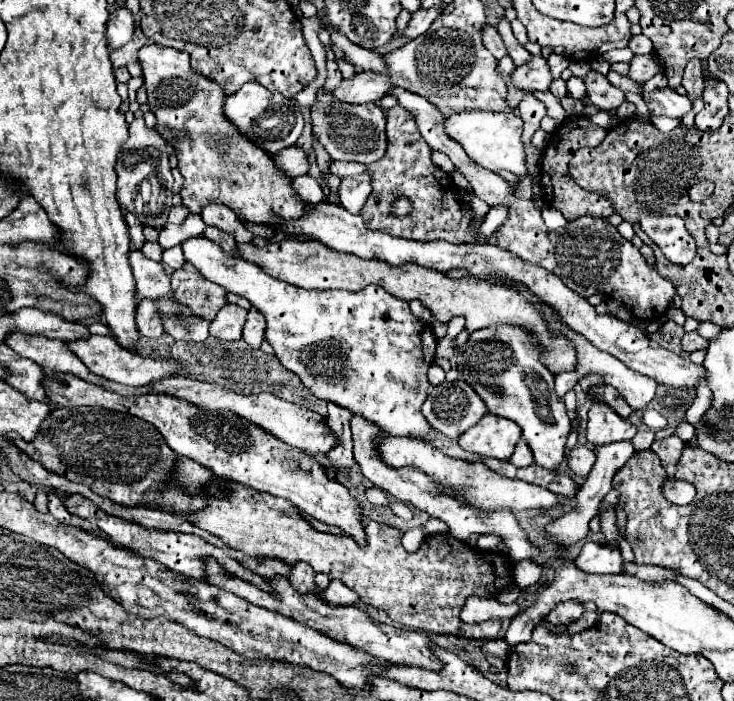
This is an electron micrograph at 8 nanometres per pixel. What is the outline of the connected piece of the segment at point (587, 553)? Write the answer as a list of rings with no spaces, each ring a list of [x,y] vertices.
[[[588,541],[584,543],[580,555],[576,557],[576,565],[588,573],[620,573],[622,571],[622,557],[620,551],[612,545]]]

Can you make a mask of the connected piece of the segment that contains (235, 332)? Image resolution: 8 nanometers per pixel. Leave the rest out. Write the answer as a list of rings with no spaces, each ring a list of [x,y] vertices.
[[[224,305],[216,319],[210,323],[210,335],[222,341],[238,341],[242,337],[242,327],[246,321],[246,309],[238,305]]]

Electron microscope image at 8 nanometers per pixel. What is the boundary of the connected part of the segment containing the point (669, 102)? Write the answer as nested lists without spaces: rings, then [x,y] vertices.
[[[670,87],[644,95],[644,101],[654,115],[666,115],[666,117],[674,117],[674,119],[682,119],[692,109],[690,99],[686,95],[678,95]]]

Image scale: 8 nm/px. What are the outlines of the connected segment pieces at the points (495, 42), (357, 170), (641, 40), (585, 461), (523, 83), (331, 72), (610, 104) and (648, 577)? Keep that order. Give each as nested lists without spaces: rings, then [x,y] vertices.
[[[486,23],[486,27],[482,29],[482,43],[484,43],[484,47],[486,47],[490,53],[496,55],[496,59],[502,59],[502,57],[506,55],[506,47],[504,47],[504,43],[502,43],[502,37],[498,37],[496,27],[492,27],[492,25],[488,25],[488,23]]]
[[[334,161],[330,165],[330,173],[338,175],[338,177],[350,177],[350,175],[360,175],[362,171],[366,171],[366,165],[362,163],[348,163],[348,161]]]
[[[636,35],[636,37],[632,37],[630,43],[628,43],[628,47],[630,47],[630,51],[636,53],[636,55],[650,55],[650,53],[654,51],[654,47],[652,47],[652,43],[650,43],[650,39],[648,39],[646,35]]]
[[[576,445],[568,451],[568,467],[574,475],[580,475],[580,477],[586,477],[592,469],[596,461],[596,455],[592,449],[584,447],[584,445]]]
[[[532,57],[530,63],[516,67],[512,73],[514,85],[524,91],[548,91],[552,83],[552,73],[544,57]]]
[[[330,49],[330,55],[326,57],[326,71],[328,71],[328,75],[326,75],[326,89],[332,89],[332,87],[338,87],[338,83],[342,81],[342,75],[340,75],[340,69],[338,69],[338,65],[336,65],[336,57],[334,57],[334,51]]]
[[[588,71],[584,83],[586,83],[588,99],[604,111],[616,111],[626,101],[624,93],[614,85],[610,85],[610,81],[596,71]]]
[[[626,563],[626,571],[622,571],[624,575],[632,575],[638,577],[646,583],[664,583],[664,581],[674,581],[674,571],[670,569],[662,569],[662,567],[642,567],[636,563]]]

